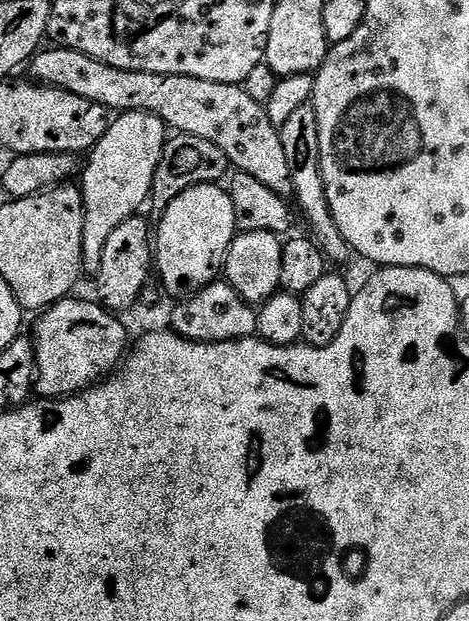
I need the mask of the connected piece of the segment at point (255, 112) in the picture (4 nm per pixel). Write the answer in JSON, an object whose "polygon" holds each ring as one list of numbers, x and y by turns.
{"polygon":[[59,47,41,48,28,62,26,72,37,85,49,85,55,89,70,91,74,95,82,95,82,99,90,99,117,114,149,113,162,119,165,126,177,134,206,139,207,142,214,143,226,155,233,170,258,179,258,183,270,187,274,195,285,199,292,197,292,180,288,178,290,163,286,159,286,150,282,147,279,128,274,123,270,123,267,108,254,103,254,99,246,95,243,85,210,83,206,79,194,79,190,75,154,75,150,71,126,71,118,67,110,67,90,55,82,55,82,51]]}

